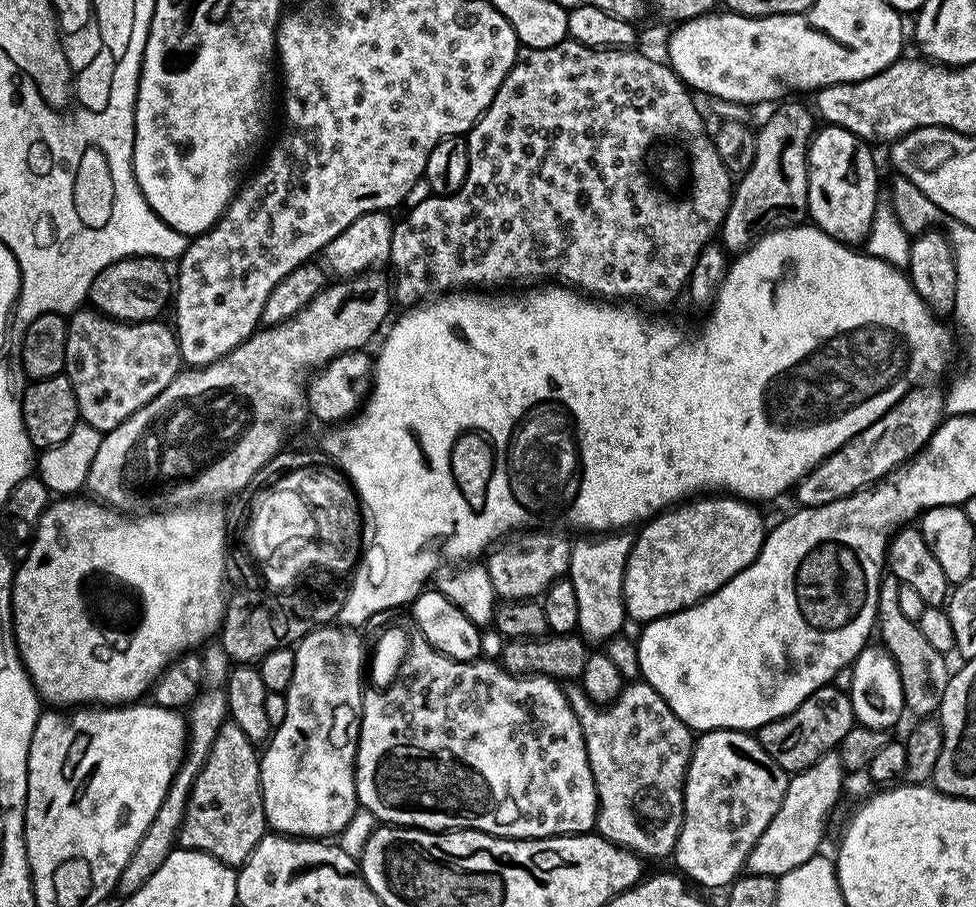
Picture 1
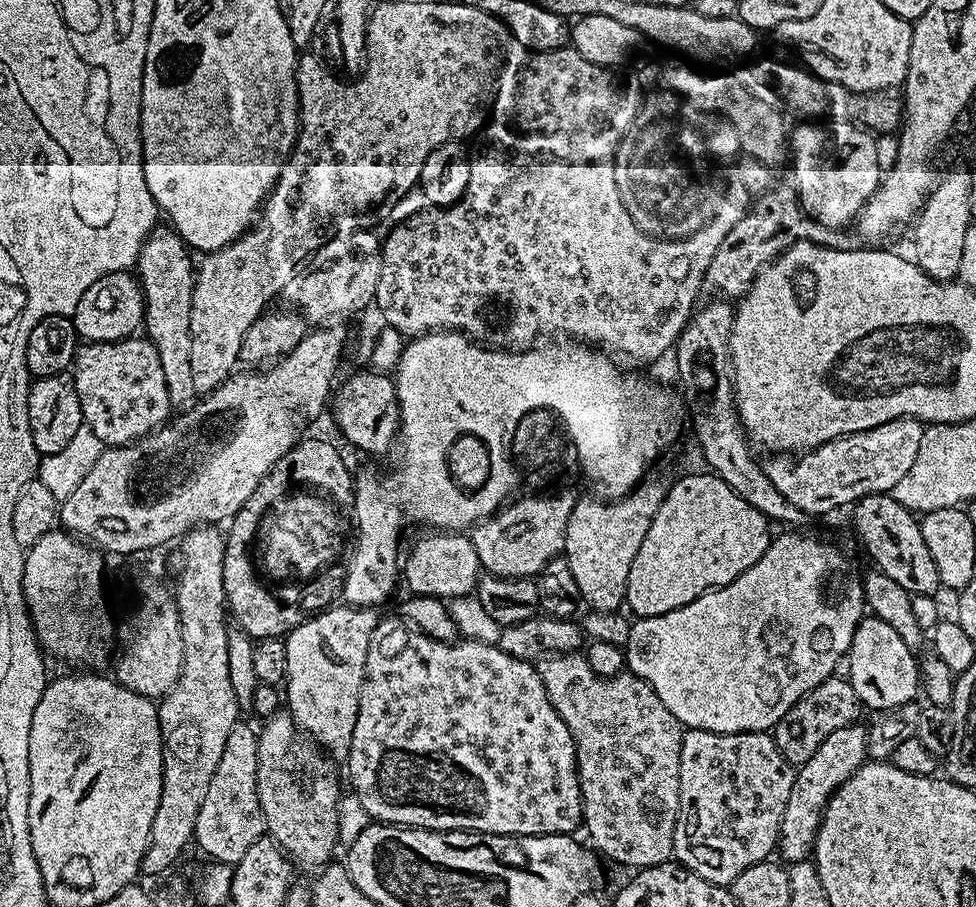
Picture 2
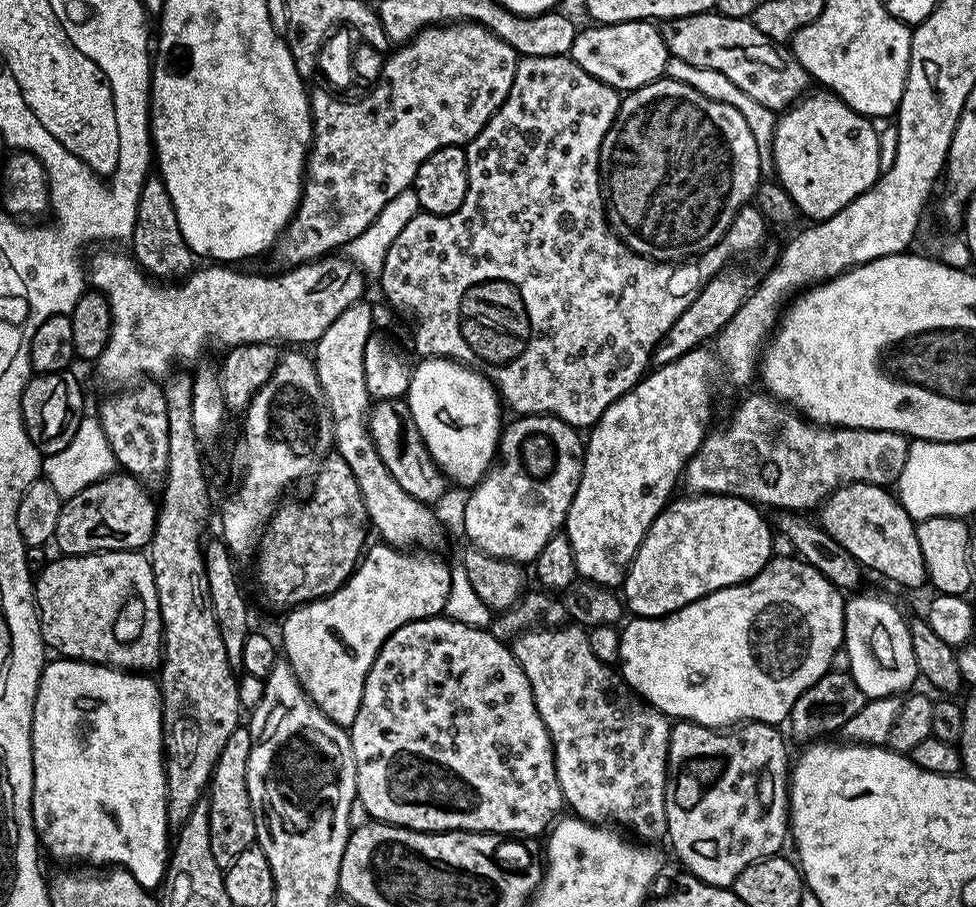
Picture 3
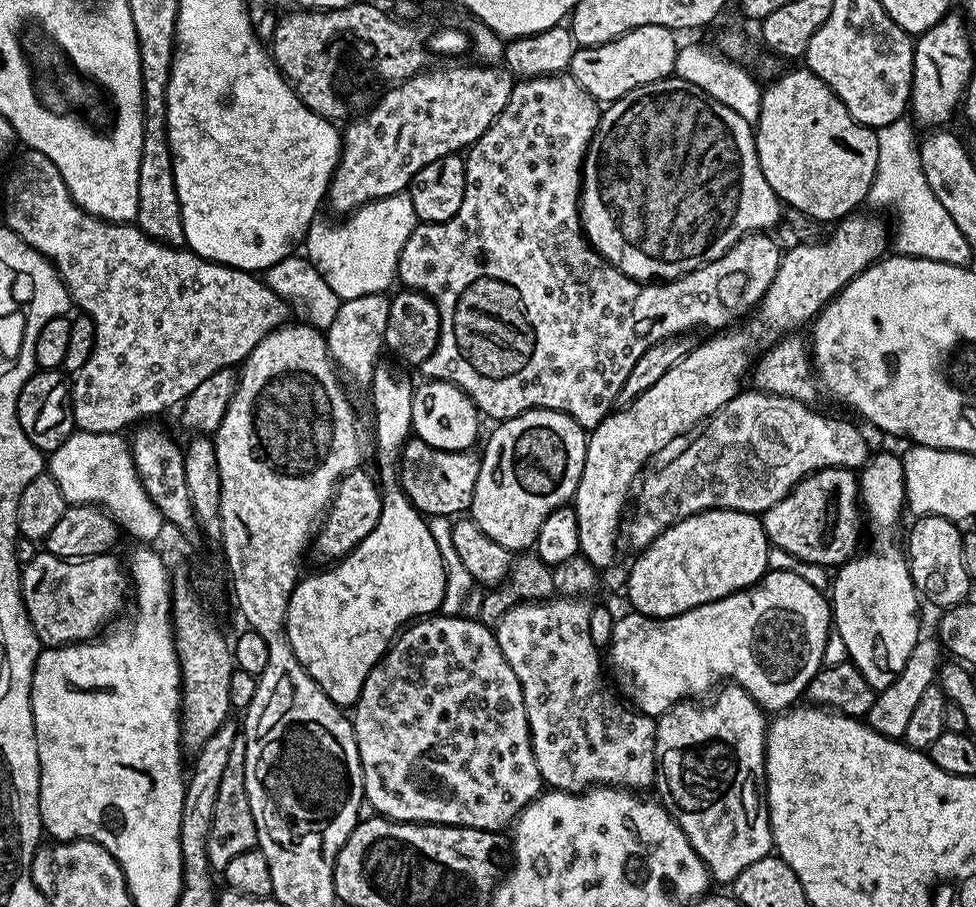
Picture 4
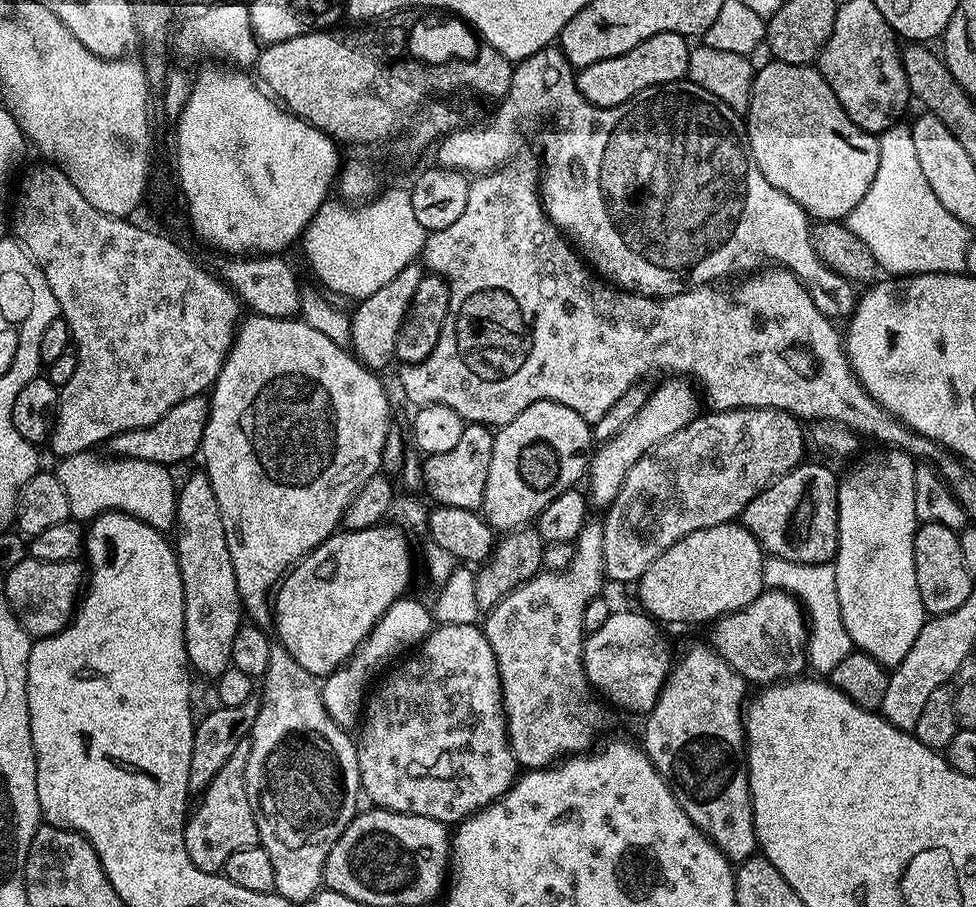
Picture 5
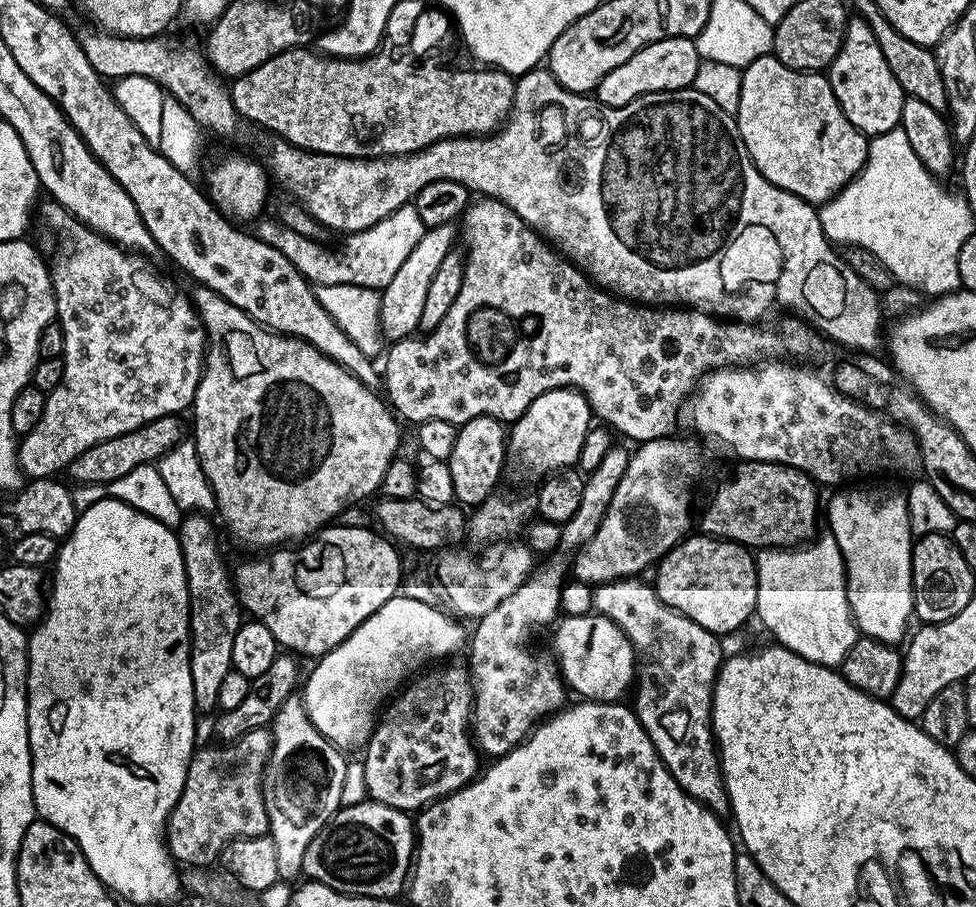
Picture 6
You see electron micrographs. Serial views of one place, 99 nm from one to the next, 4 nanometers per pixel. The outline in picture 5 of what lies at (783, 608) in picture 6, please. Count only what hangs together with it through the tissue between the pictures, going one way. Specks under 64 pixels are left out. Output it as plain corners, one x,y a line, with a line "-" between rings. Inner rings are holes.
768,558
764,561
764,582
769,589
788,592
800,601
808,625
806,645
806,664
816,674
831,674
834,666
842,662
852,651
854,645
838,606
836,593
836,569
832,564
799,564
793,560

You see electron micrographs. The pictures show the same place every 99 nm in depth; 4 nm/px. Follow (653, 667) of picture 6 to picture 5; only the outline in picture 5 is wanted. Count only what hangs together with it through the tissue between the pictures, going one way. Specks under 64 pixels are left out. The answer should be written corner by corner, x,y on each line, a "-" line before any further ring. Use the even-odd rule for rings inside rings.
707,643
696,644
680,664
671,665
656,705
647,713
642,747
652,759
660,776
668,783
678,806
686,810
690,822
701,828
718,846
723,856
733,862
747,860
757,851
756,831
752,817
752,791
748,789
748,766
744,738
744,687
746,681

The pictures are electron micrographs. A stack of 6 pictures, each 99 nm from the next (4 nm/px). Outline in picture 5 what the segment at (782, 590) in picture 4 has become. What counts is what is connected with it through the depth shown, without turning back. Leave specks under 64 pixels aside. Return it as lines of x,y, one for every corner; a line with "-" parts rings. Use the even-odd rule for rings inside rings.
765,590
745,608
720,617
711,628
711,647
745,681
767,686
799,677
800,671
805,671
808,625
800,601
788,592
-
614,610
598,630
585,635
584,674
609,705
617,704
628,712
647,714
656,705
656,698
664,686
664,679
670,671
670,659
668,644
656,629
659,628
657,621
643,611
635,611

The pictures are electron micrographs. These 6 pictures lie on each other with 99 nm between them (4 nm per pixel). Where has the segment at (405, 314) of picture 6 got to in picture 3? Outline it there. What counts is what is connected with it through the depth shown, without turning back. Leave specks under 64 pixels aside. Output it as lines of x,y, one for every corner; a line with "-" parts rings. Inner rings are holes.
367,302
350,306
326,329
326,334
314,345
316,377
320,383
322,399
332,415
332,439
335,455
342,457
346,466
358,478
358,490
362,490
362,502
366,502
369,525
383,543
395,548
407,549
410,545
421,544
421,549
432,550
440,540
440,524
433,509
418,502
386,470
372,436
368,432
370,397
363,373
363,354
367,339
374,333
372,308
-
316,351
316,352
315,352

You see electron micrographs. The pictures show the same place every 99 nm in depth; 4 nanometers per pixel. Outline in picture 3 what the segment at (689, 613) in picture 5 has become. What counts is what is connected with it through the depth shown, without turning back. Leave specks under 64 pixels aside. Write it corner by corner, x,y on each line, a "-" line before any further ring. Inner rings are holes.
688,494
685,497
685,500
673,499
661,510
660,516
654,518
646,538
642,538
638,554
634,554
622,585
622,599
633,617
666,617
706,594
752,580
773,559
773,529
769,521
768,524
764,521
765,513
751,500
703,494

